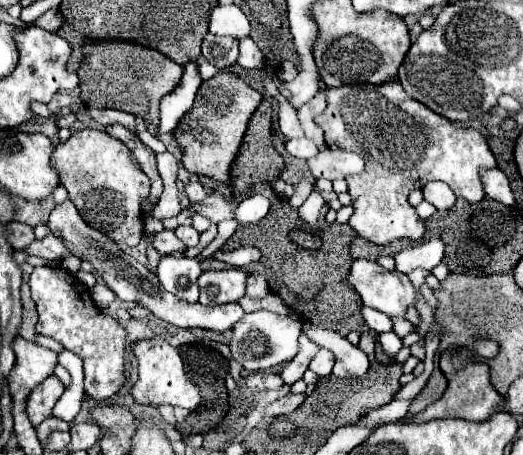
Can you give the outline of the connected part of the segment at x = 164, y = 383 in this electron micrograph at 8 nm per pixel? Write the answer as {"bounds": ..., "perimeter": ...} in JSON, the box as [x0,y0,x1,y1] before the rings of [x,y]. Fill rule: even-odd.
{"bounds":[133,338,201,410],"perimeter":[[[149,338],[149,340],[137,340],[133,342],[133,352],[139,358],[139,378],[133,386],[133,398],[139,404],[171,404],[181,406],[185,410],[195,410],[201,402],[199,390],[189,382],[185,376],[185,366],[179,356],[179,352],[161,338]]]}

